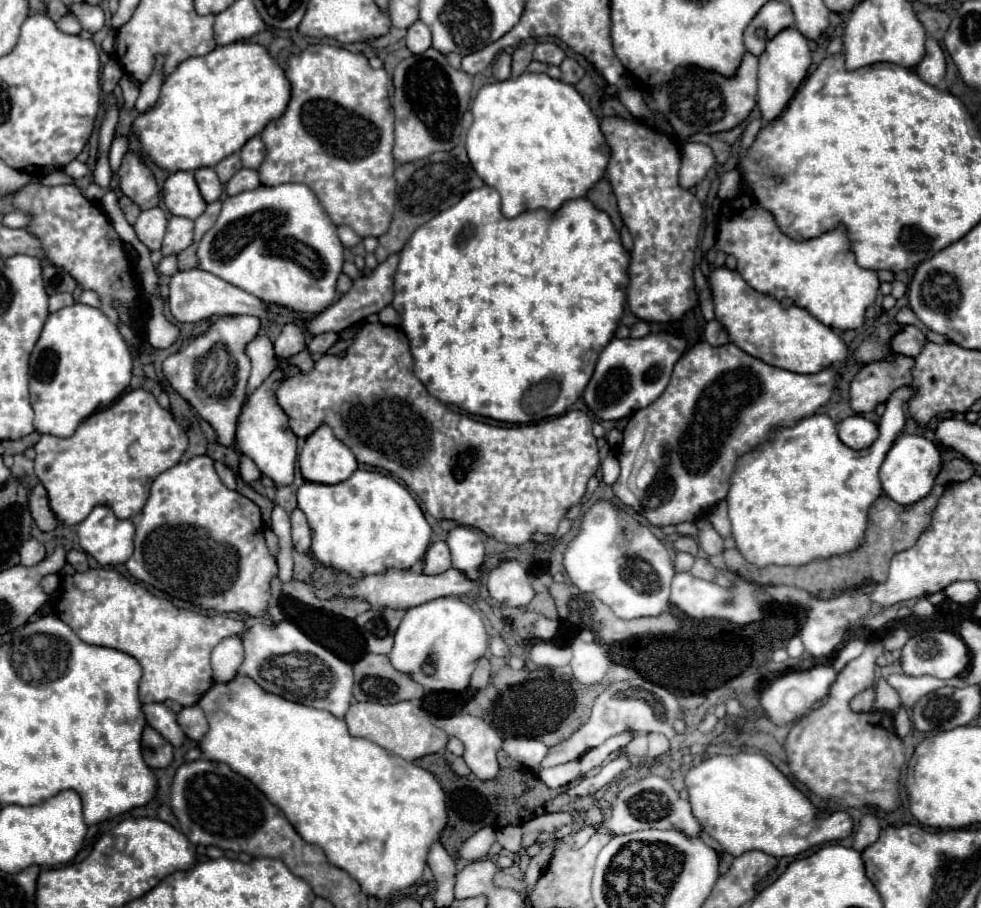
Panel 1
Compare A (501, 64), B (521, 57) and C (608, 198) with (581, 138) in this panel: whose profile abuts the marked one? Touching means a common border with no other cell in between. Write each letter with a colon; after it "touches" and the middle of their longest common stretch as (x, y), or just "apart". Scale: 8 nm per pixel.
A: touches (502, 81)
B: touches (519, 75)
C: touches (595, 185)

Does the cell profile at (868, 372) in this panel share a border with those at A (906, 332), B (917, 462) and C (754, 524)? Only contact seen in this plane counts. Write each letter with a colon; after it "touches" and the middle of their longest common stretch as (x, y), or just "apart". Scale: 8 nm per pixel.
A: touches (904, 355)
B: apart
C: touches (894, 391)

